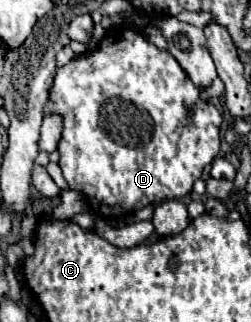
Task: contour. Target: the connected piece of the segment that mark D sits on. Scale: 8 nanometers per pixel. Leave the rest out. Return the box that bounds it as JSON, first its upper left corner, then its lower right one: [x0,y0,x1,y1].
[45,28,223,216]

